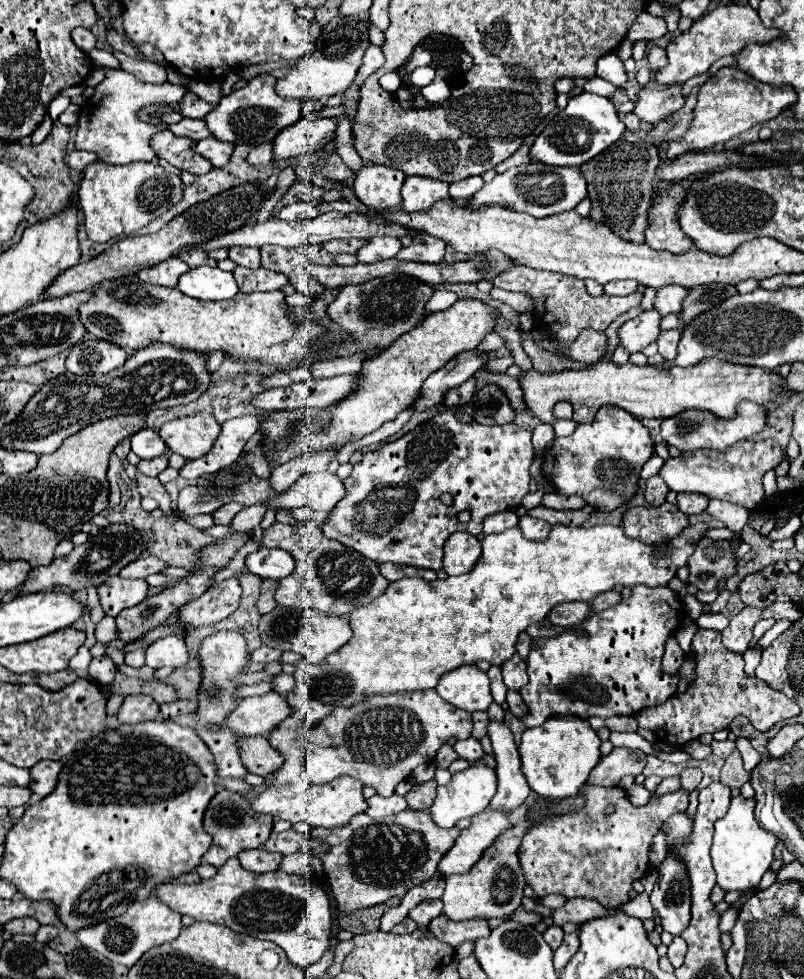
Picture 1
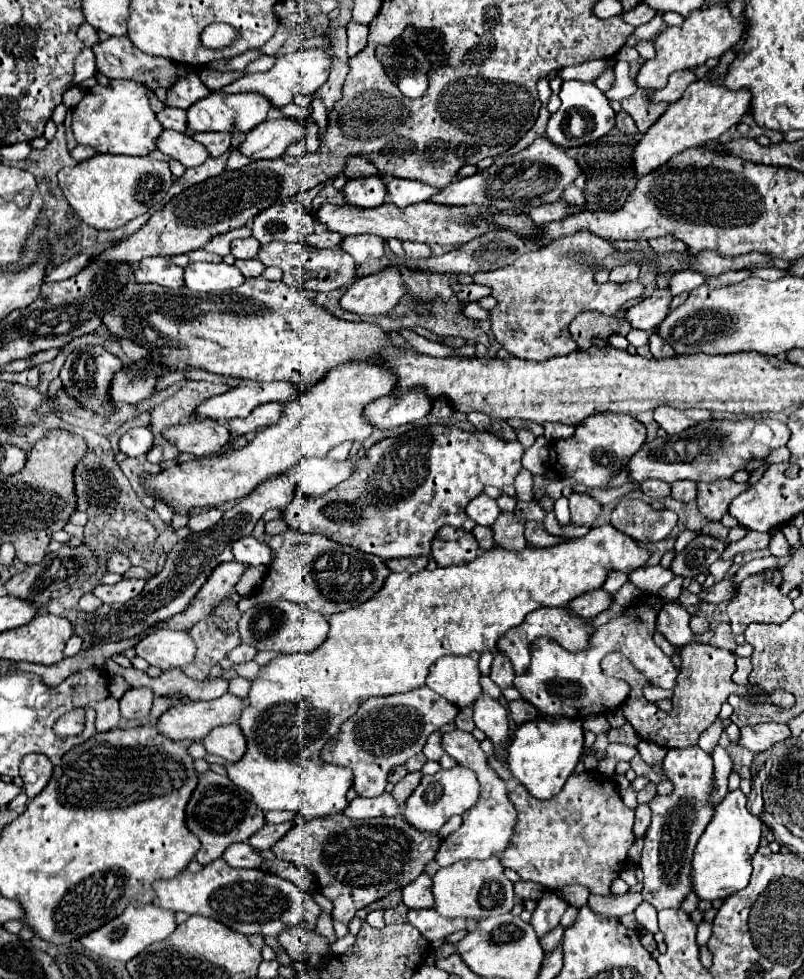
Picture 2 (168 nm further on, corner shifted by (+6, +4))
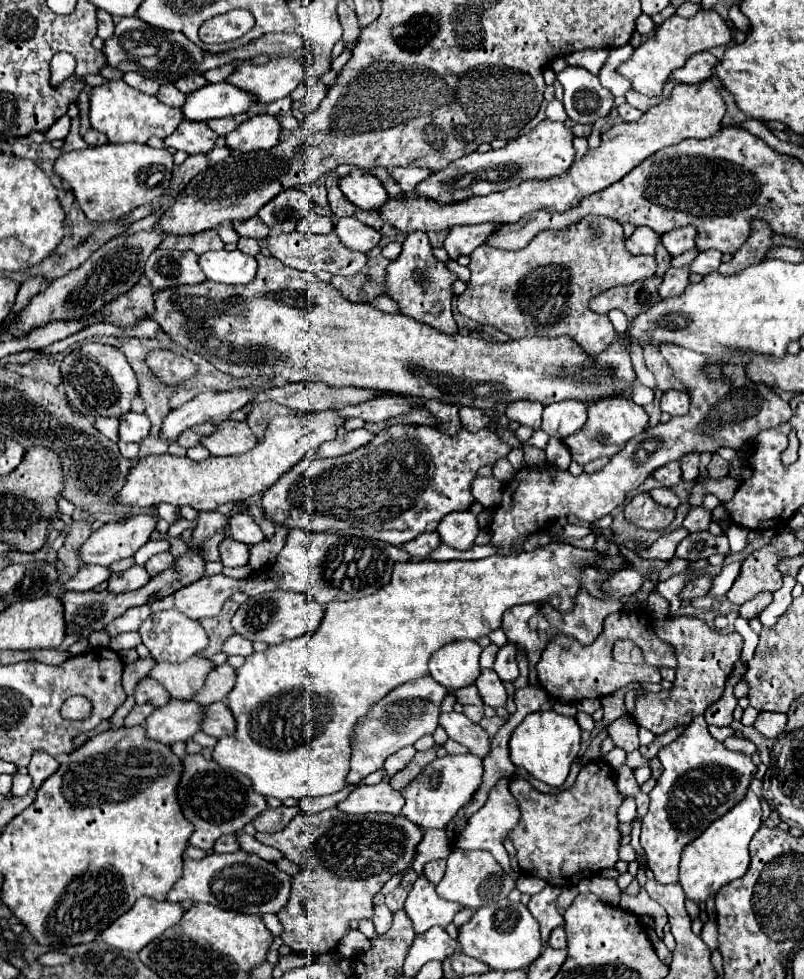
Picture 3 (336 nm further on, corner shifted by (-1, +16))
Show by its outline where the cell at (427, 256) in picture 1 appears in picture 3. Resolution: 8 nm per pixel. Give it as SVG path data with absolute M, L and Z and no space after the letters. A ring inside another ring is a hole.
M411 232L403 242L403 252L387 268L387 294L399 304L401 314L411 316L423 324L429 324L445 334L455 334L457 324L451 314L453 290L451 284L457 280L443 262L433 256L433 246L425 232Z

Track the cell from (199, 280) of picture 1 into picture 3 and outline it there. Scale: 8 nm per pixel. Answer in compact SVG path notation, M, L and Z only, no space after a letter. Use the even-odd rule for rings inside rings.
M217 250L201 254L199 266L205 272L207 280L223 284L247 284L255 278L257 272L257 260L239 250Z

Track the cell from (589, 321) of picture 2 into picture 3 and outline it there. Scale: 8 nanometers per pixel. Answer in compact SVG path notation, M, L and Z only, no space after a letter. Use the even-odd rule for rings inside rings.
M651 276L643 282L611 288L611 290L595 296L591 300L589 308L597 314L609 314L611 310L619 308L629 320L633 320L643 310L647 310L659 302L659 298L657 298L657 286L659 284L661 284L661 278Z

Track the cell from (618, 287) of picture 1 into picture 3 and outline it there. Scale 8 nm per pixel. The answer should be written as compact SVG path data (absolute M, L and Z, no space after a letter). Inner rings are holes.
M645 226L645 228L637 228L633 232L633 236L625 242L625 248L633 256L653 256L657 244L659 244L659 234Z

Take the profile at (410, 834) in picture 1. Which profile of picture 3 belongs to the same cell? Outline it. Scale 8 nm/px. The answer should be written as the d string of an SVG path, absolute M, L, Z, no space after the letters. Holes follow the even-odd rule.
M329 808L317 814L299 812L283 832L257 832L255 838L265 846L277 848L303 870L299 878L293 878L289 904L277 912L283 924L283 944L295 952L325 954L331 952L349 930L349 920L373 916L373 896L391 876L411 866L417 844L423 840L423 830L415 828L405 816L351 816L339 812L339 808ZM301 892L307 900L311 898L311 916L305 912L305 906L301 906Z

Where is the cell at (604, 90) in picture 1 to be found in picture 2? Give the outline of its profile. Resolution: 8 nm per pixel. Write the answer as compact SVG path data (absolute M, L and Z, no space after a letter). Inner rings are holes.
M604 58L604 60L590 60L584 62L580 66L568 66L562 68L558 72L558 76L562 80L584 80L584 82L592 82L594 78L598 78L602 72L606 72L610 66L614 66L612 58Z

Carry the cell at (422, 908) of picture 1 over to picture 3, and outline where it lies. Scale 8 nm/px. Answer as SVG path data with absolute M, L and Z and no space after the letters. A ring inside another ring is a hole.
M433 860L423 868L423 876L433 884L439 884L443 874L445 874L445 860Z

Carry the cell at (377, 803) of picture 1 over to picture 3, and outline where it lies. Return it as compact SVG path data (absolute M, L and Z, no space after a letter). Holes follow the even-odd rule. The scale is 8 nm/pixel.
M379 782L375 786L357 786L347 800L339 802L339 810L345 814L367 814L367 812L387 812L401 814L405 800L401 792L393 790L389 782Z

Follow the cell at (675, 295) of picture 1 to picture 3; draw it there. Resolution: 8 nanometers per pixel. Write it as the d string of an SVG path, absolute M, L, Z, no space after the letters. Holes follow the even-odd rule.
M705 250L705 252L699 252L699 256L689 264L689 270L697 274L709 274L709 272L715 272L719 266L721 266L721 252Z

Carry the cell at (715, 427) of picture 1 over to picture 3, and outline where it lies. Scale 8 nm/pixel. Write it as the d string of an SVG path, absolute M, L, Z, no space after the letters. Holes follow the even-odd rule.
M667 390L661 398L661 410L671 416L683 416L689 412L691 396L681 390Z

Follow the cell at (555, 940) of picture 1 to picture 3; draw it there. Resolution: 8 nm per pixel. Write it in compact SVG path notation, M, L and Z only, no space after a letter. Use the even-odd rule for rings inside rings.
M559 926L551 932L549 936L549 942L547 942L551 948L565 948L565 928Z

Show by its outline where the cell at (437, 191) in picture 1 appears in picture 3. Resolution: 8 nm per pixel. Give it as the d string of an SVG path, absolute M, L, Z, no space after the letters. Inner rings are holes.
M409 166L409 168L393 168L391 176L395 178L395 182L401 186L401 190L405 194L411 194L419 182L423 182L427 176L431 176L431 170L413 168L413 166Z

